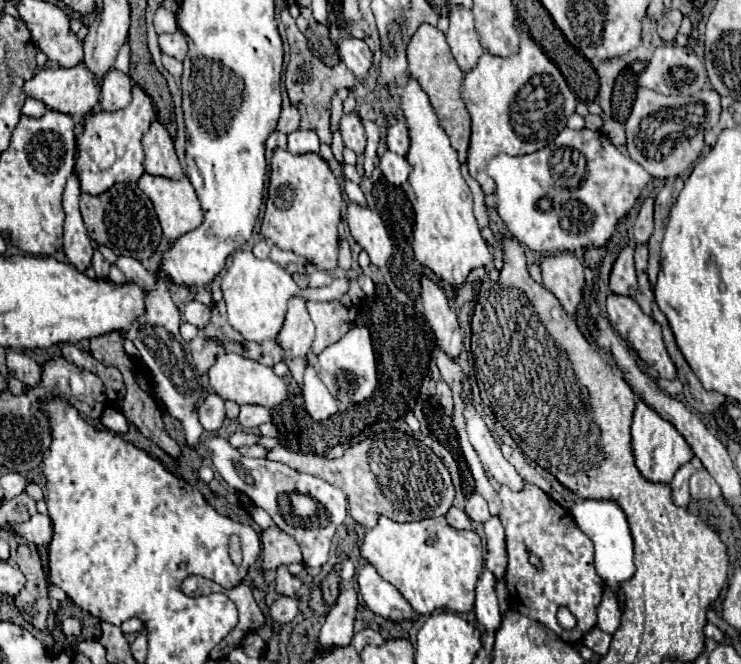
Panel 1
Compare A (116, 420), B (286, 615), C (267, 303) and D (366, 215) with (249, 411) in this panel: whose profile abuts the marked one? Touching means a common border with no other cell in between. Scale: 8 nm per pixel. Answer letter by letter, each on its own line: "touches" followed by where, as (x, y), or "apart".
A: apart
B: apart
C: apart
D: apart

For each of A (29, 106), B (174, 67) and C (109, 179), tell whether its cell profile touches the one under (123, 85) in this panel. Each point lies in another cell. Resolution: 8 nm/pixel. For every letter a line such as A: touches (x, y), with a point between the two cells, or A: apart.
A: apart
B: apart
C: touches (121, 108)

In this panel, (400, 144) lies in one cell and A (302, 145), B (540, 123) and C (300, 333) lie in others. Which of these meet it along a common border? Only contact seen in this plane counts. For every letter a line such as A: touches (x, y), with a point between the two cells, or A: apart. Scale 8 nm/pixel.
A: apart
B: apart
C: apart

